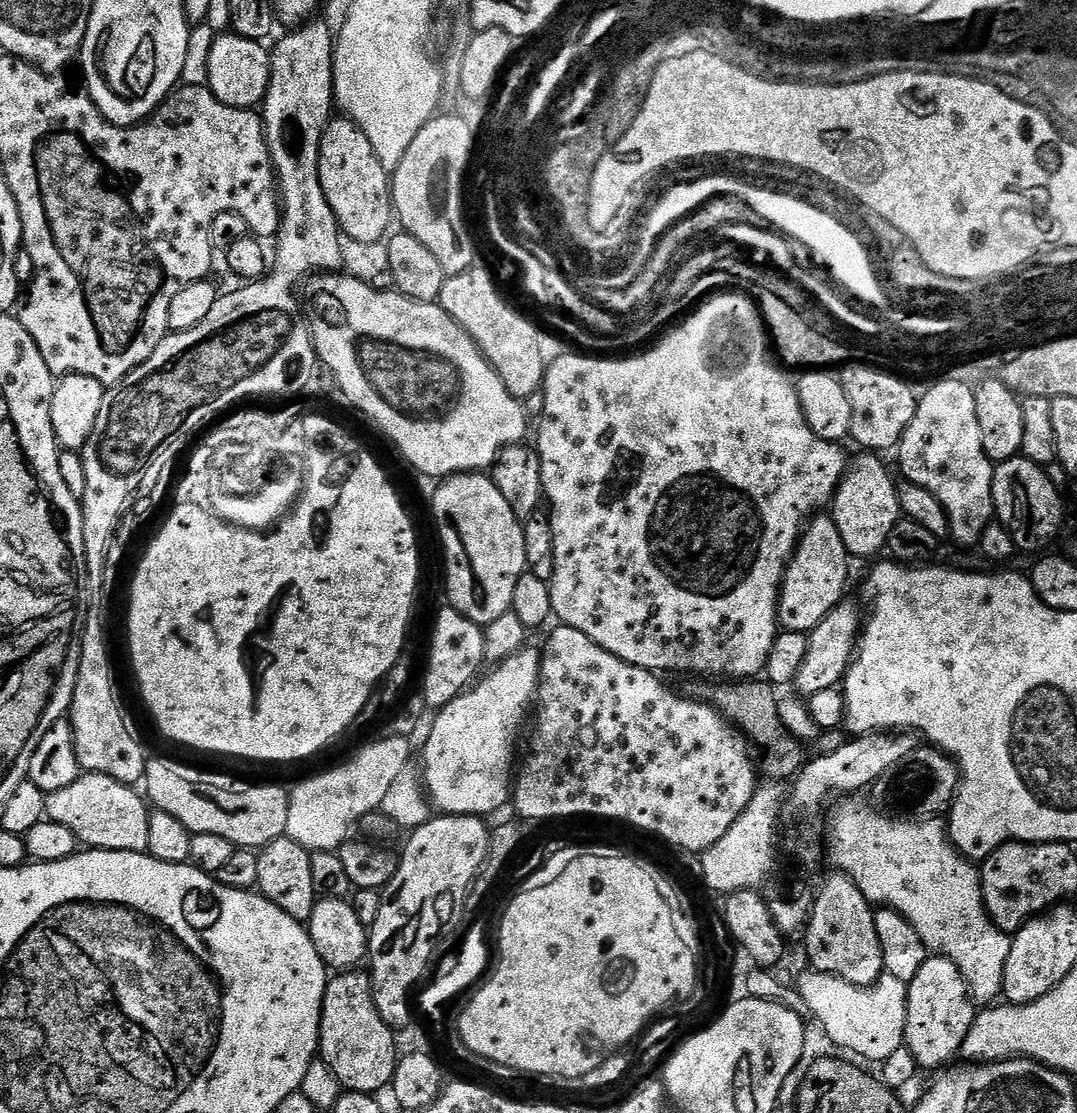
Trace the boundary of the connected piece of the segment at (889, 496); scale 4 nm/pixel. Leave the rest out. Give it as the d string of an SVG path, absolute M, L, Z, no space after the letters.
M860 454L850 467L830 505L830 515L842 534L849 557L876 556L888 547L888 539L896 523L902 519L897 481L892 481L888 468L876 454Z

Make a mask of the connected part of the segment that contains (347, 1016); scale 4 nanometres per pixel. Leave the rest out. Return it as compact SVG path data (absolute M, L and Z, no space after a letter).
M344 970L333 975L326 986L326 994L322 1002L322 1014L320 1015L320 1050L319 1059L323 1060L330 1070L334 1070L334 1078L338 1078L341 1089L350 1092L367 1092L380 1094L392 1083L396 1073L396 1040L393 1029L378 1014L378 1006L372 997L372 982L369 973L364 970Z

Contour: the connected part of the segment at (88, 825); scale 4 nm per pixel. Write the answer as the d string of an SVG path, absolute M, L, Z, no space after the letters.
M97 772L81 774L70 786L47 793L47 819L74 830L85 849L101 852L147 852L150 842L150 804L130 784Z

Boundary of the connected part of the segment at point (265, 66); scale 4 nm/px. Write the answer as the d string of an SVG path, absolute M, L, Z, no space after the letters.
M235 32L221 33L214 39L206 60L208 87L224 105L249 110L259 107L268 92L269 78L272 77L271 53L263 43Z

